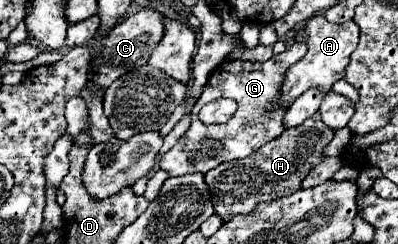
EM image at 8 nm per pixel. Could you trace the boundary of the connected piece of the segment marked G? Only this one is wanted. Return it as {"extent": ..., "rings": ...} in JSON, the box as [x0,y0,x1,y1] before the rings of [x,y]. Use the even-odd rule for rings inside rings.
{"extent":[159,43,307,177],"rings":[[[295,43],[285,53],[273,55],[265,63],[253,63],[253,61],[241,61],[241,59],[221,63],[211,73],[201,99],[191,109],[193,123],[191,123],[189,131],[177,141],[177,145],[171,151],[167,151],[161,157],[159,167],[163,171],[167,171],[169,177],[179,177],[179,175],[187,175],[187,173],[203,173],[205,175],[207,171],[215,169],[217,165],[221,165],[225,161],[233,161],[233,159],[243,159],[243,157],[251,155],[253,151],[257,151],[261,145],[279,137],[283,133],[283,115],[285,115],[285,109],[275,107],[275,103],[279,99],[279,89],[285,79],[285,71],[293,63],[297,63],[305,53],[307,53],[307,45]],[[219,97],[235,99],[237,113],[223,125],[203,125],[197,117],[199,109],[203,107],[203,103],[215,101]]]}

